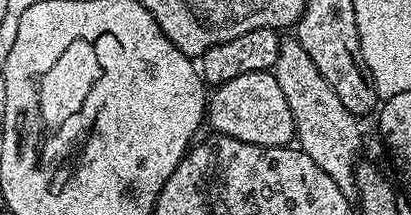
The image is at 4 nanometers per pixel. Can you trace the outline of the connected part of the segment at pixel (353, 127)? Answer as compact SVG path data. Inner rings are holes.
M282 37L279 44L279 56L275 60L271 72L275 76L275 80L279 80L279 88L283 88L283 96L287 96L287 108L291 108L291 116L295 120L295 128L297 129L296 145L304 154L311 156L311 160L315 164L319 164L319 168L323 168L323 172L327 172L327 176L331 176L331 180L335 180L335 184L344 194L352 195L357 185L359 159L362 157L362 155L360 156L361 126L357 123L360 122L358 115L347 112L347 108L343 108L339 96L335 96L335 88L331 88L331 84L327 84L327 80L323 80L319 68L315 68L311 56L307 56L303 44L299 44L296 37Z

